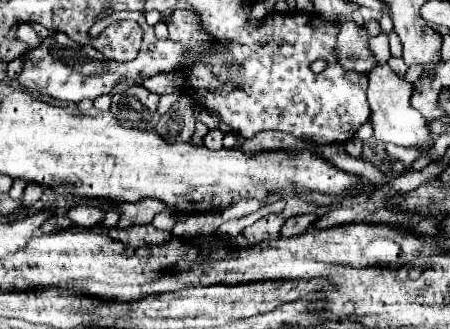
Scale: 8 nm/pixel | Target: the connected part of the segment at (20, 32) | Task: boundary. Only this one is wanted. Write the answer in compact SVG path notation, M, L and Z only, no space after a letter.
M22 23L22 25L16 29L16 37L18 37L20 41L28 43L30 49L34 49L34 47L40 45L40 37L38 37L38 33L36 33L28 23Z

